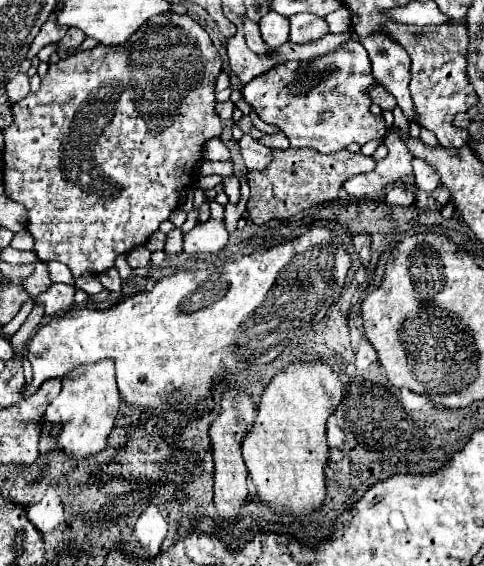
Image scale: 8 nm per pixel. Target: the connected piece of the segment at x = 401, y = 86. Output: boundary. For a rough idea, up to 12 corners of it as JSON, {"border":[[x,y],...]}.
{"border":[[384,31],[360,37],[374,79],[407,119],[409,90],[410,57]]}

